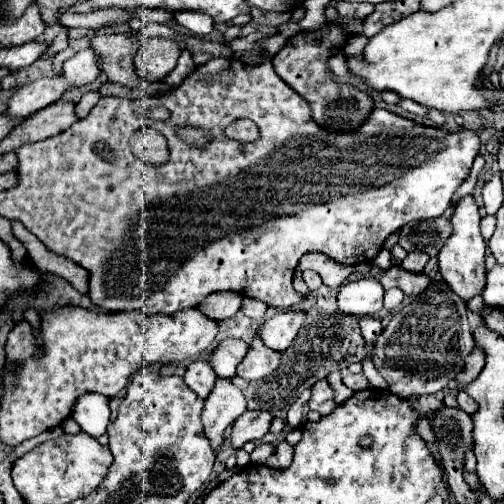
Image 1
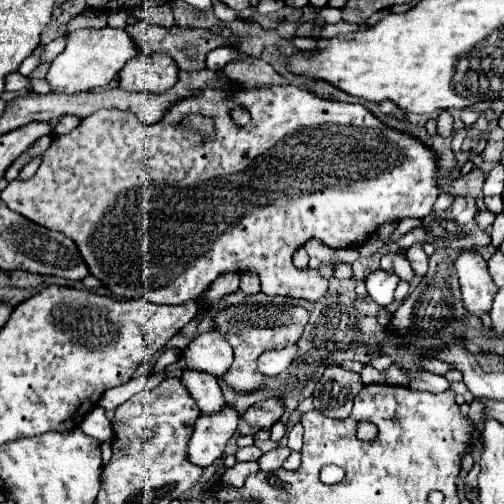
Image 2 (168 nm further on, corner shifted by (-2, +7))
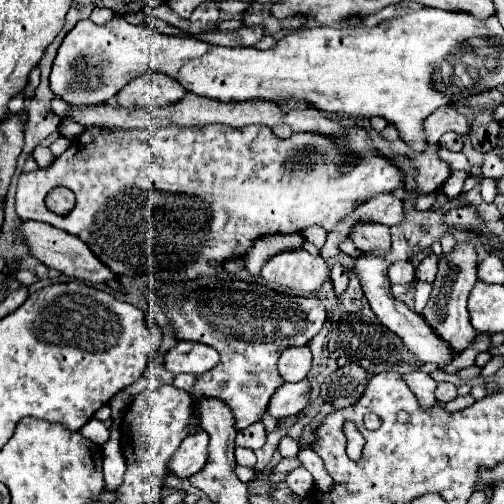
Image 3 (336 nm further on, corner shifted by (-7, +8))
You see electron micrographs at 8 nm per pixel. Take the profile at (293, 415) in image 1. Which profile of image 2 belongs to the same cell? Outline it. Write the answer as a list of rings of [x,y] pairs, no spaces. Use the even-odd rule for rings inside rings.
[[[294,423],[292,431],[288,433],[288,447],[292,451],[300,451],[302,449],[302,423]]]

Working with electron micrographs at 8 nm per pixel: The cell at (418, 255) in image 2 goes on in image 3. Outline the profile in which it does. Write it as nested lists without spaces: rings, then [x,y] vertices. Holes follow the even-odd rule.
[[[429,254],[417,268],[417,280],[421,282],[433,282],[437,274],[437,256],[435,254]]]

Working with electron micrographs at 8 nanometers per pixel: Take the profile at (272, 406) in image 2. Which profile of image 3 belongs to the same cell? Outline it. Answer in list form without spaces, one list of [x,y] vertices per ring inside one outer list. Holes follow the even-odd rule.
[[[301,380],[301,382],[285,382],[277,392],[273,394],[269,402],[269,414],[275,418],[285,418],[301,412],[309,404],[311,396],[311,382]]]

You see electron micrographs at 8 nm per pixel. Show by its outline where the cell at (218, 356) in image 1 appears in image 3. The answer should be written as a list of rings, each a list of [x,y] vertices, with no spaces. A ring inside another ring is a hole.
[[[177,342],[163,358],[165,370],[173,374],[203,374],[219,362],[219,352],[201,342]]]

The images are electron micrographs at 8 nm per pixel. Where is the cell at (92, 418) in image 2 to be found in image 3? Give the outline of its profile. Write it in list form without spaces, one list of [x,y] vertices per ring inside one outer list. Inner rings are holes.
[[[111,426],[111,438],[103,446],[103,478],[105,478],[105,490],[115,492],[117,486],[123,482],[125,474],[125,460],[119,446],[119,426]]]

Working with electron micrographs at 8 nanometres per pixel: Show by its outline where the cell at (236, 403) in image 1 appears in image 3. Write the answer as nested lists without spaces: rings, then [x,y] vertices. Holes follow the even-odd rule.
[[[195,432],[183,440],[183,444],[175,450],[175,456],[171,456],[171,474],[177,478],[189,478],[195,472],[199,472],[207,462],[207,444],[209,434],[207,432]]]

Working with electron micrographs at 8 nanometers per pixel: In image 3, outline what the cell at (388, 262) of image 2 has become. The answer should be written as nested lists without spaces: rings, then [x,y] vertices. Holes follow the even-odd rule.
[[[357,222],[351,228],[351,240],[353,244],[363,250],[363,252],[377,252],[383,254],[389,250],[391,246],[391,238],[389,238],[389,226],[383,224],[375,224],[375,222]]]

